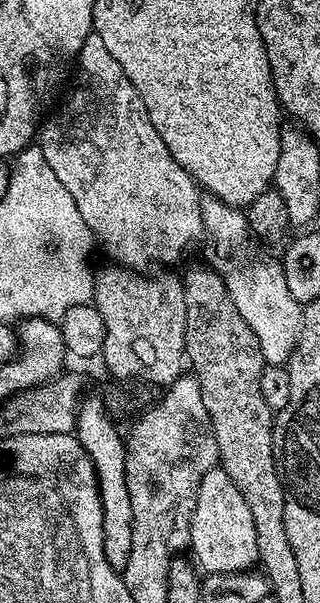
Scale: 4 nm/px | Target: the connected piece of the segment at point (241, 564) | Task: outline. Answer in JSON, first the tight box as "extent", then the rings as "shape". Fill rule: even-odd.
{"extent":[189,468,259,574],"shape":[[[220,468],[208,471],[204,480],[200,480],[196,508],[192,512],[189,549],[194,550],[193,561],[206,574],[240,572],[259,565],[252,512],[244,501],[244,496],[240,496],[240,488],[232,484],[232,476]]]}

